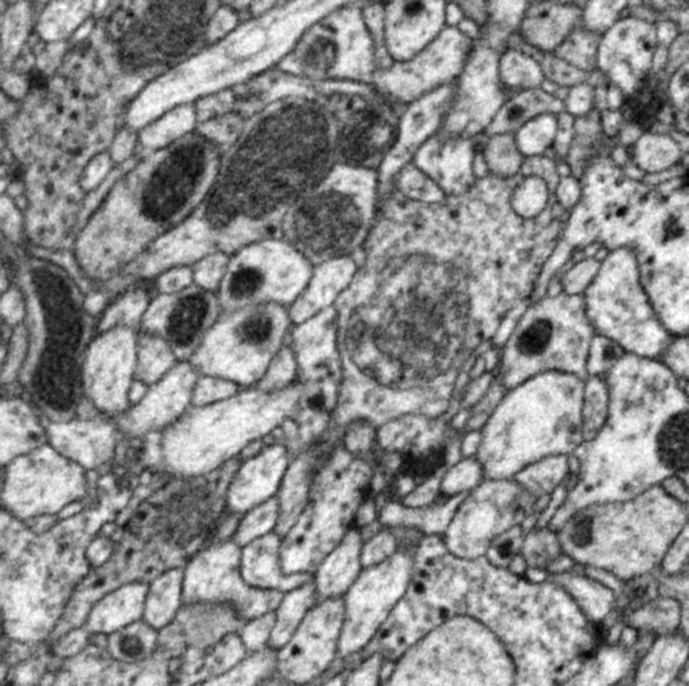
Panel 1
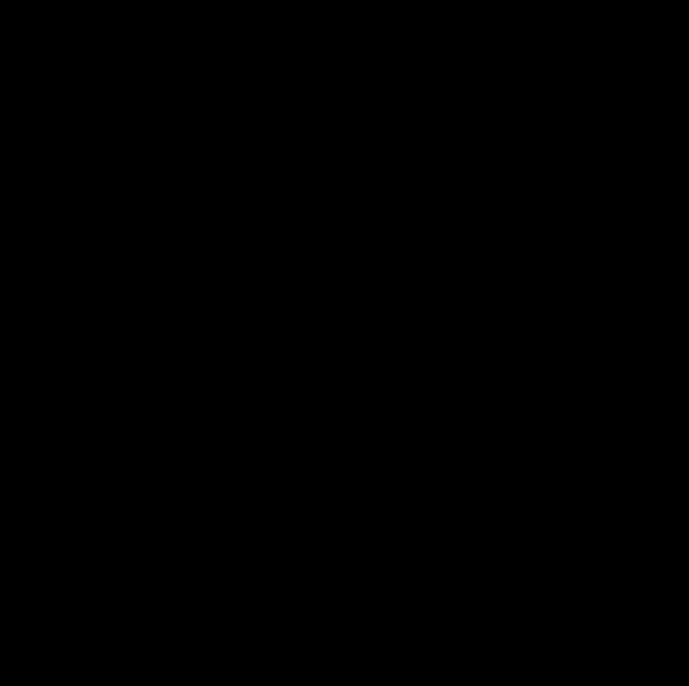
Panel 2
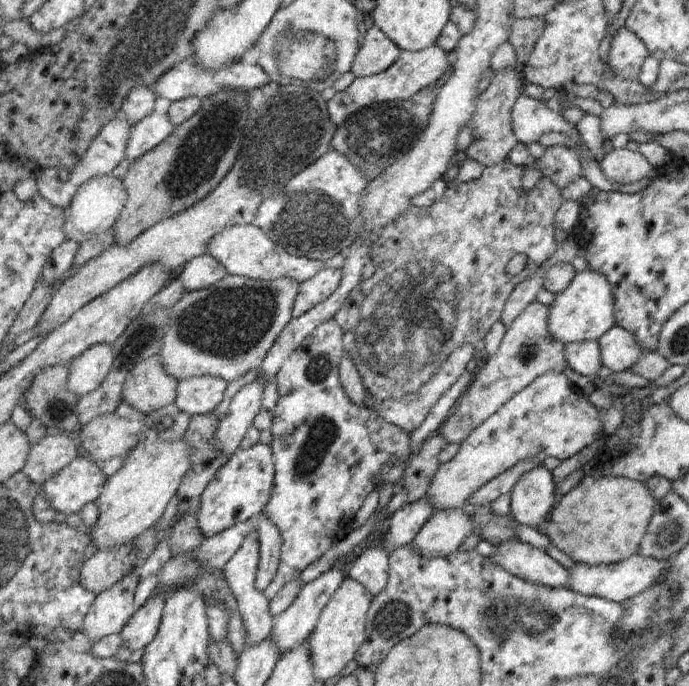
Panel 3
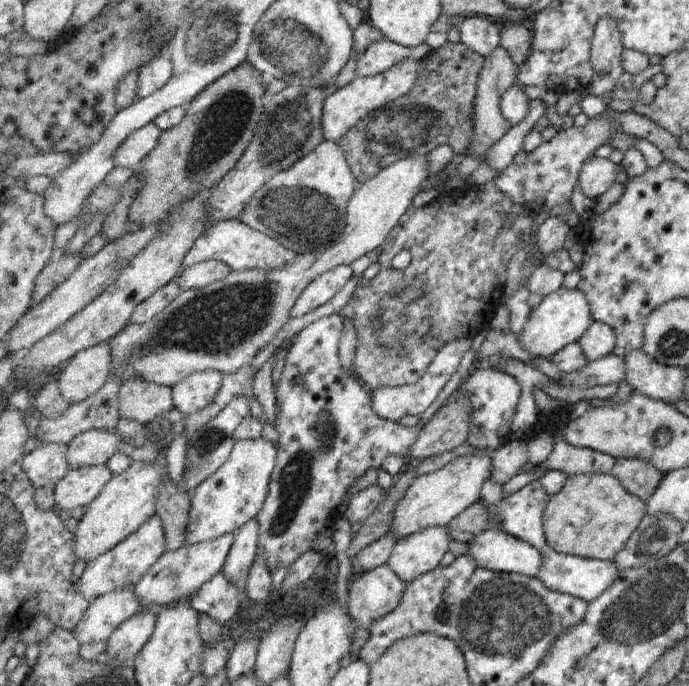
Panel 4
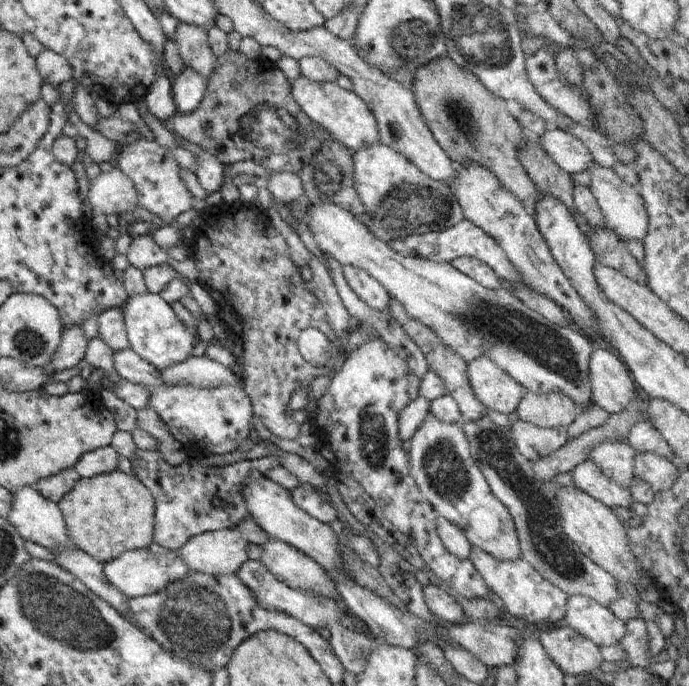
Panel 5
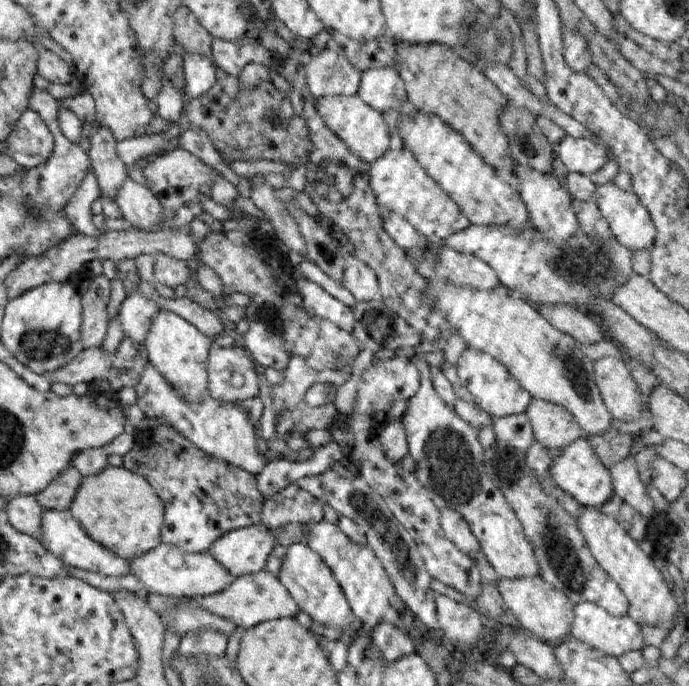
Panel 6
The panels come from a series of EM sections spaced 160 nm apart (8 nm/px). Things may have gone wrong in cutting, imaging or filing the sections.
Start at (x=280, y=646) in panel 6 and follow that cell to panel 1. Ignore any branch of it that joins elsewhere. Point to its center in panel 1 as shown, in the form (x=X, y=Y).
(x=458, y=680)

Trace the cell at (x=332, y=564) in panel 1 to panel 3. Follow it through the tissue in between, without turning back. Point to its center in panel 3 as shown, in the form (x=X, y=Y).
(x=290, y=628)

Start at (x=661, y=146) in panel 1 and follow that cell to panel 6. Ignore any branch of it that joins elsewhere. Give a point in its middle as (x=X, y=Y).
(x=138, y=205)

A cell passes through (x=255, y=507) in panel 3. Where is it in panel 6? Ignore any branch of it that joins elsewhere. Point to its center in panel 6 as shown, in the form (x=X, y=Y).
(x=450, y=463)

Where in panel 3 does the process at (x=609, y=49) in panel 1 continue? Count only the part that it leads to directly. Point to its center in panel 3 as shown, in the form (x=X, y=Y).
(x=626, y=54)

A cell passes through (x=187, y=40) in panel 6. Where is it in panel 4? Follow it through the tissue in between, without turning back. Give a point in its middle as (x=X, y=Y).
(x=488, y=127)

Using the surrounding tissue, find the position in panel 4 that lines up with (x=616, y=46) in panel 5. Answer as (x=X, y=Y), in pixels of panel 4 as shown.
(x=72, y=46)

